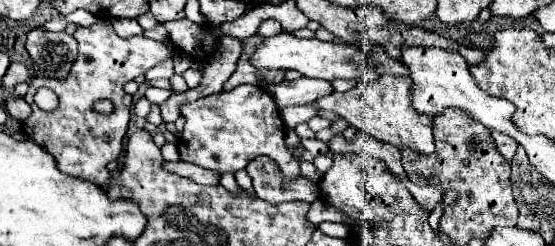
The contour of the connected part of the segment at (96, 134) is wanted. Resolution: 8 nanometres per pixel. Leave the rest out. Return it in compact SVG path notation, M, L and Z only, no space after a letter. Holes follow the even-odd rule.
M102 19L96 21L92 27L78 29L74 37L78 41L78 59L74 61L70 75L66 77L66 81L46 77L32 79L30 89L24 97L32 107L32 115L20 125L26 137L50 151L66 173L94 181L104 187L110 181L106 165L120 159L122 141L130 121L132 95L122 89L122 79L136 79L138 75L144 75L148 69L164 63L172 55L172 51L168 43L152 41L144 35L122 39L116 35L112 23ZM38 87L48 87L58 95L60 105L56 111L42 111L34 103L34 93ZM102 99L110 99L114 103L114 111L110 115L94 111L94 103Z

